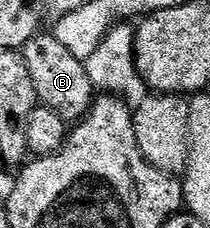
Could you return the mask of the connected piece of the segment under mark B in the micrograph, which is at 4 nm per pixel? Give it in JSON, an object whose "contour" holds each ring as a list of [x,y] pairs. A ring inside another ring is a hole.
{"contour":[[[41,32],[31,38],[24,45],[22,53],[26,68],[30,71],[30,80],[34,80],[37,99],[58,112],[58,116],[62,116],[69,124],[75,124],[86,117],[94,101],[94,89],[81,58],[74,56],[74,52],[69,52],[52,32]]]}

